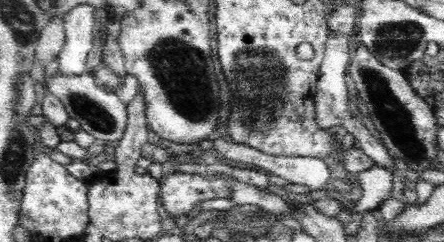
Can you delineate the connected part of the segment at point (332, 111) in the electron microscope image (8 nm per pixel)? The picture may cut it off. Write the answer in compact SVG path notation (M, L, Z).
M328 33L329 37L324 45L324 57L319 69L319 76L317 79L316 93L314 94L314 115L316 123L322 129L340 129L342 132L351 133L353 138L360 141L359 145L368 157L372 159L375 166L382 167L390 172L398 171L395 159L386 150L386 146L382 144L377 138L370 134L358 118L352 116L350 108L348 107L348 88L344 76L349 70L350 59L350 45L352 37L340 37L335 33Z

